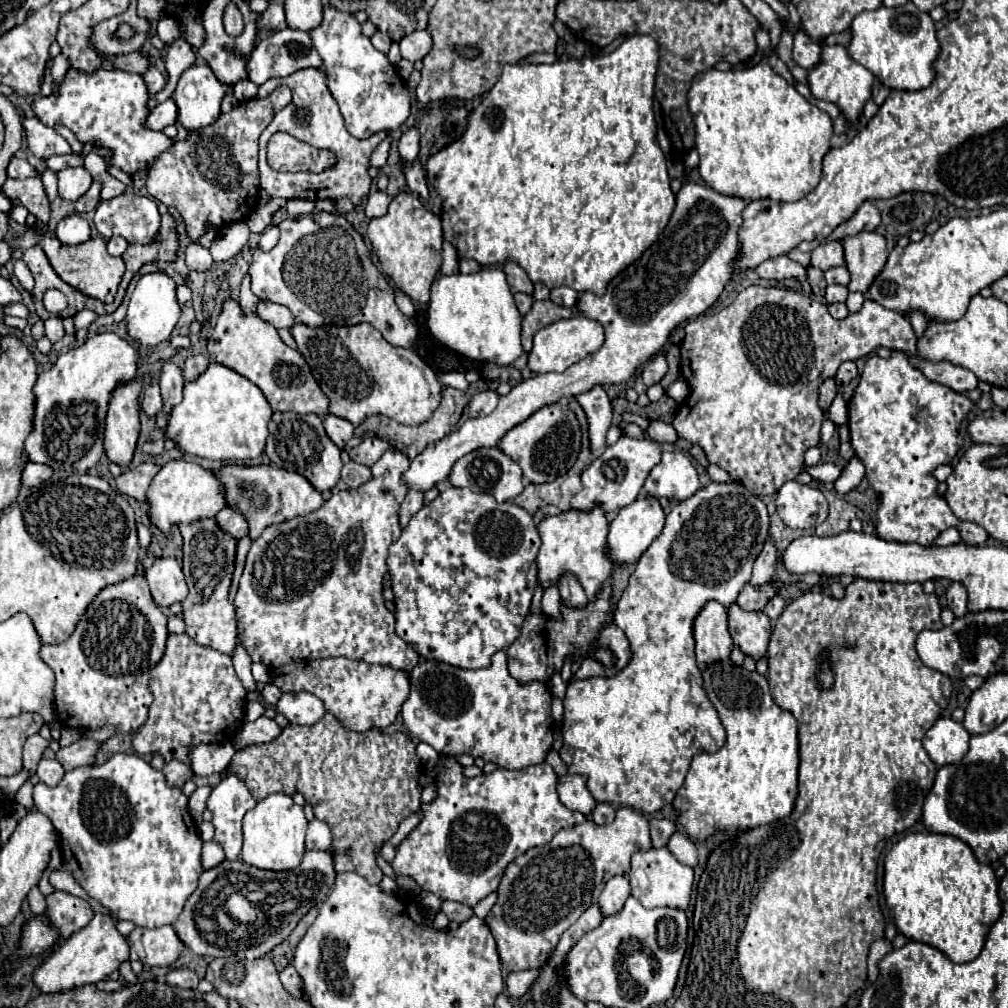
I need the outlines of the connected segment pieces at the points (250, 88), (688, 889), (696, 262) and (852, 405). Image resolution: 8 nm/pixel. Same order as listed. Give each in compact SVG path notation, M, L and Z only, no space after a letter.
M192 65L190 69L186 69L182 73L182 77L178 81L178 87L174 91L174 101L178 105L178 121L188 131L200 131L202 127L214 123L220 115L220 101L226 95L226 91L230 91L230 89L236 91L236 97L246 97L246 99L256 97L256 91L258 91L258 87L248 79L244 79L240 83L234 83L234 85L228 85L228 83L222 83L208 65Z
M650 849L632 855L632 869L630 869L630 887L632 897L638 899L644 907L672 907L672 909L686 909L692 895L694 871L692 867L676 861L676 857L666 849Z
M688 183L676 195L676 211L672 213L664 233L656 243L630 267L626 267L608 285L602 297L594 293L582 293L580 313L596 319L606 329L604 345L574 363L562 373L534 375L518 383L508 395L500 397L496 411L480 419L466 419L456 431L428 445L410 463L402 481L408 489L428 491L438 481L450 475L452 465L466 453L496 447L506 431L526 421L538 409L558 403L562 395L574 397L590 391L594 385L620 385L626 383L634 371L658 353L670 333L690 317L698 317L718 299L724 285L730 281L734 269L730 261L738 257L738 229L742 225L744 201L738 197L726 197L702 183Z
M892 351L888 359L878 357L876 353L866 357L866 365L860 375L860 383L856 385L856 391L848 403L848 429L850 429L850 445L856 453L856 457L864 463L866 479L870 487L876 491L880 507L878 507L878 521L876 531L882 539L898 541L898 543L918 543L918 545L932 545L932 541L948 527L958 527L960 537L968 545L982 545L990 537L984 527L958 519L946 499L938 493L938 481L932 477L932 471L938 465L950 463L956 453L962 449L964 439L958 435L960 423L966 419L966 415L972 411L972 399L966 395L940 385L936 381L930 381L924 377L922 371L918 371L910 363L910 355L904 351Z

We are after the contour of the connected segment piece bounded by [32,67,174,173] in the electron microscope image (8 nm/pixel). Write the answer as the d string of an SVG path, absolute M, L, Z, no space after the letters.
M98 67L94 73L68 69L58 93L36 99L32 109L44 125L64 125L78 137L80 143L94 143L112 149L112 157L106 157L106 161L114 167L126 173L140 173L174 143L174 139L166 137L162 131L144 127L150 113L148 99L148 87L144 87L144 79L138 73L128 73L116 67L112 71Z

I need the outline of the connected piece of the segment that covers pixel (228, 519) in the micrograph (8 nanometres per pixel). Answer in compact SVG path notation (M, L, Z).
M224 507L222 511L216 513L214 519L216 519L216 523L220 523L220 529L226 535L232 535L234 539L242 539L248 535L248 523L236 509Z

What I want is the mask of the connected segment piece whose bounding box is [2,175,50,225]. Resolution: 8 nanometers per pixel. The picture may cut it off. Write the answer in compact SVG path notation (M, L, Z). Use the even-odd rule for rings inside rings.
M40 175L30 179L6 179L2 193L10 199L18 199L32 215L36 215L42 225L50 219L50 201L46 199Z

